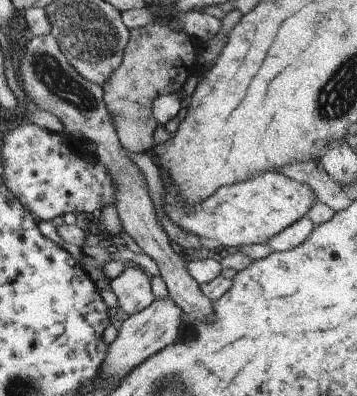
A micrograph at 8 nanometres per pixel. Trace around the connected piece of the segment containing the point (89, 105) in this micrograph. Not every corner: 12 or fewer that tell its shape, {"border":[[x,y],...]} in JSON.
{"border":[[49,35],[18,57],[25,94],[111,172],[121,226],[192,323],[213,301],[171,247],[145,177],[123,149],[104,88]]}

